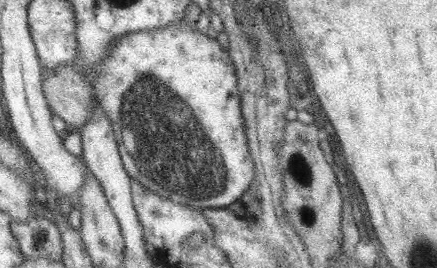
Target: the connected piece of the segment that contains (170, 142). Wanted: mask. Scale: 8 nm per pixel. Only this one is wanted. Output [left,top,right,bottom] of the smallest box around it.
[74,19,257,210]

